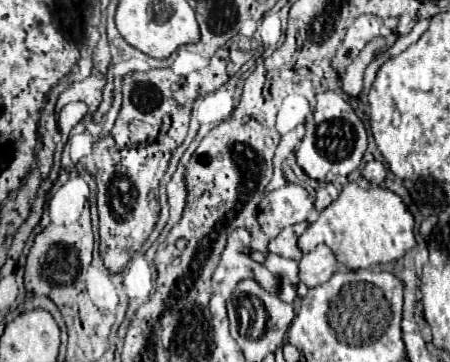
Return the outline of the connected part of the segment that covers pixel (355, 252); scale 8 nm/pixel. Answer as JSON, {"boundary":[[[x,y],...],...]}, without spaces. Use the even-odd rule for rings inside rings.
{"boundary":[[[349,182],[343,186],[339,198],[321,210],[317,220],[311,222],[297,240],[303,254],[311,252],[317,244],[329,246],[337,262],[351,270],[393,262],[415,248],[413,216],[407,212],[407,206],[397,194],[381,186],[371,186],[365,190],[357,182]]]}

